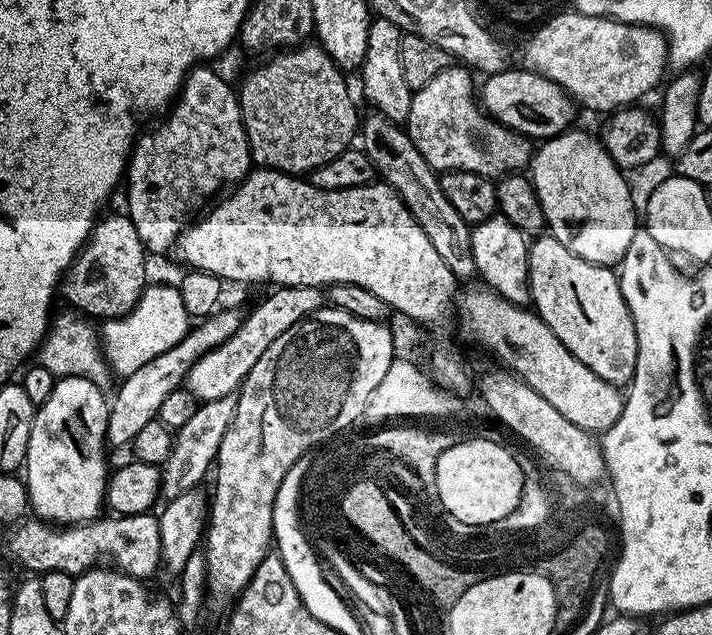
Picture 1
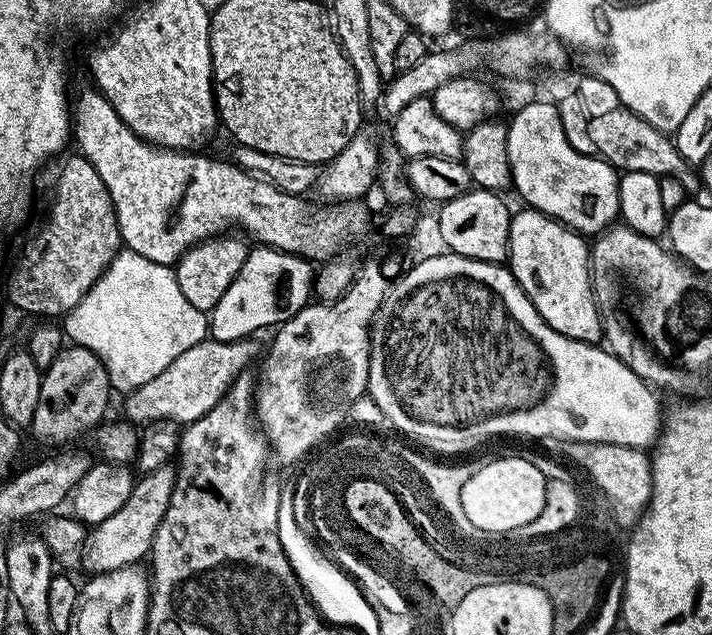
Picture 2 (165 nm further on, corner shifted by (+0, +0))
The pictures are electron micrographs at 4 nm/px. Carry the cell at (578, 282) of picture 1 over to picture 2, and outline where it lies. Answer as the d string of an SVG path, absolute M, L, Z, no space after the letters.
M530 207L523 211L517 211L510 222L507 263L512 276L551 328L566 338L599 345L604 327L600 321L600 307L592 293L592 274L588 267L589 241L544 212Z

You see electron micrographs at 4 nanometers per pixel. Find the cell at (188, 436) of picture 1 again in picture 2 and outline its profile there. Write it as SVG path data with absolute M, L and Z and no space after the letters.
M172 466L143 473L133 483L130 498L126 498L126 506L122 506L118 514L110 514L106 522L95 525L87 533L82 557L83 567L88 567L89 573L101 574L139 565L140 559L143 556L145 559L152 551L152 539L166 514L166 506L170 504L175 481L176 469Z

